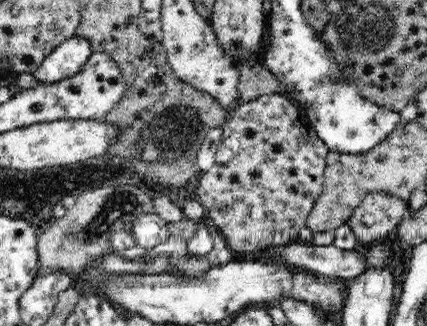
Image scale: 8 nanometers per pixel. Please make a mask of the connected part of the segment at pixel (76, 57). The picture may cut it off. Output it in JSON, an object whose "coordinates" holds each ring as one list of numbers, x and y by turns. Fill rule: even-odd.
{"coordinates":[[74,36,59,44,40,66,30,72,36,83,56,83,75,75,94,52,91,44,82,37]]}

